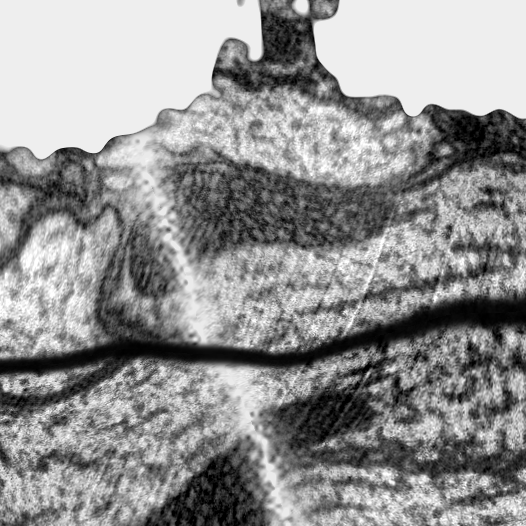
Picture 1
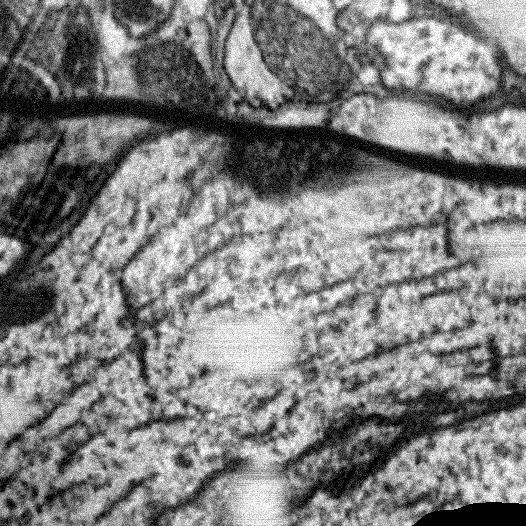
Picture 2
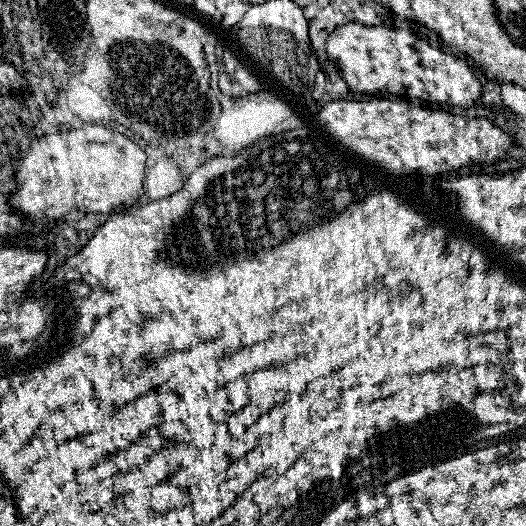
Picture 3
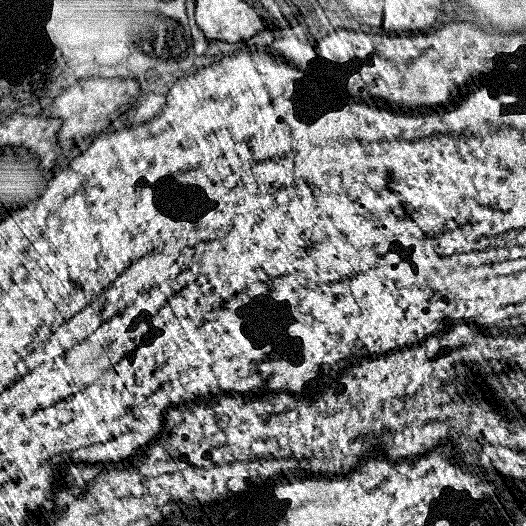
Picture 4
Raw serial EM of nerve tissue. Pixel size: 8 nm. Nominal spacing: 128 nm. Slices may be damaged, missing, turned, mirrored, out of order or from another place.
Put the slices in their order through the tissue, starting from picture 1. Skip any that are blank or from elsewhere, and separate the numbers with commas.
1, 3, 2, 4

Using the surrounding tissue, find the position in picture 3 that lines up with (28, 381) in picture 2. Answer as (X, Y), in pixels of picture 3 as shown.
(34, 428)

